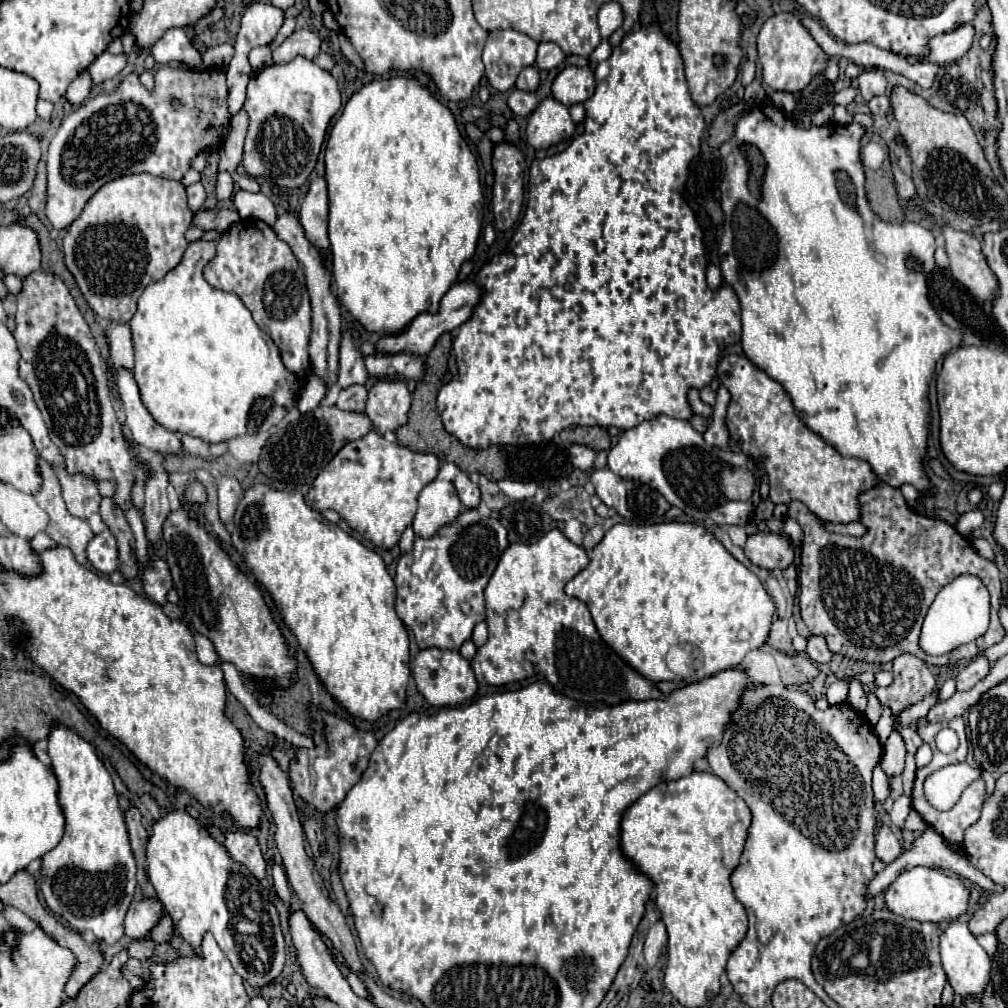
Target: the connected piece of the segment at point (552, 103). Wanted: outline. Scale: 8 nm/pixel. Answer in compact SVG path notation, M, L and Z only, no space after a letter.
M554 97L544 99L528 119L526 139L534 149L546 149L558 141L570 139L574 133L574 123L570 119L568 107Z

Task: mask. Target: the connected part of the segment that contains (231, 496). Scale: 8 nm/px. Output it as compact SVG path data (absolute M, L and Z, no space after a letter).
M234 477L220 479L220 483L218 483L218 513L220 513L220 521L224 525L228 525L232 521L240 495L242 495L242 487Z

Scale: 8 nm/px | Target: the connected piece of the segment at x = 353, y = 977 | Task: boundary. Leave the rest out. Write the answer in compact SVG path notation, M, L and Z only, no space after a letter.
M350 973L350 975L348 975L348 983L350 983L352 991L354 991L358 997L362 997L362 999L368 999L368 997L370 997L370 993L368 993L364 981L362 981L356 973Z

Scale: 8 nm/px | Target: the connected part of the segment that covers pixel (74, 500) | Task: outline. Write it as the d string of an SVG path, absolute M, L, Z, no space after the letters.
M58 467L53 469L62 483L62 495L70 514L88 519L92 513L98 513L102 497L92 477L84 473L67 473Z

